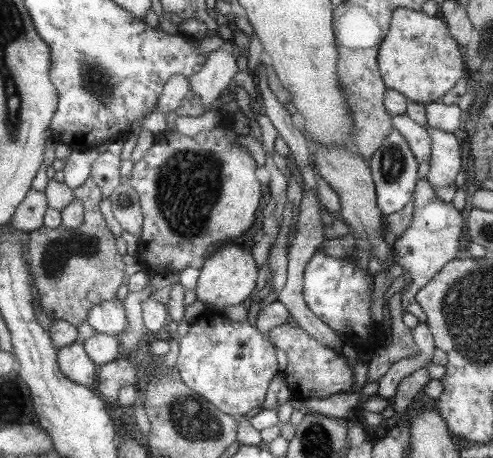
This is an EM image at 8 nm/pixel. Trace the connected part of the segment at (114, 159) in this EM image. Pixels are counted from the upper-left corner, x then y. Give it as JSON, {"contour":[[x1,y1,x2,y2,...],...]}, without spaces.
{"contour":[[105,150,94,163,92,178,102,187,104,198,110,199,123,183,122,158]]}

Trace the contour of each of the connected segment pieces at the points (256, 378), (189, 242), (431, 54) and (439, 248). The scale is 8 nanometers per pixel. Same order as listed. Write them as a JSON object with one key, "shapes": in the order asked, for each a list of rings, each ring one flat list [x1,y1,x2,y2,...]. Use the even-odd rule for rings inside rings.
{"shapes":[[[206,310,189,327,187,335,181,338,176,361,178,375,182,382,207,402,216,406,218,410,234,418,250,414,252,408,262,406,268,384,278,373,278,360,276,360,278,349,274,348,274,343,247,320,234,321,223,312,214,310]],[[223,122,220,127,202,131,192,138,173,132,162,134,146,155,134,163,128,183,136,190,134,198,141,204,144,217,137,256,152,276,184,270,214,242,236,238,252,226,256,210,260,208,262,188,256,178,256,162,252,154,236,142,236,134,230,126,229,122]],[[397,8,391,18,391,27,379,50,379,71,388,89,400,91,408,98,406,110,416,124,426,128,425,104,440,101,464,76,464,60,448,26,430,18,424,11]],[[420,178,415,192,415,207,413,209,413,219,410,226,398,237,393,245,395,249,395,262,402,266,408,274,411,274,412,284,401,298,404,312,414,314,420,323,425,323,427,313,416,300,419,290,427,286,443,268,456,258,458,248,460,248,460,236,462,236,462,226,464,218,462,214,452,206,452,202,444,201,434,192,432,185,424,178]]]}

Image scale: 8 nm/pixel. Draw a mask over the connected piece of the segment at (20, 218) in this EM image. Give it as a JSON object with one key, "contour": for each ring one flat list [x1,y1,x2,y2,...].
{"contour":[[32,189,26,200,14,214,11,225,27,233,40,230,45,226,46,216,51,209,47,191]]}

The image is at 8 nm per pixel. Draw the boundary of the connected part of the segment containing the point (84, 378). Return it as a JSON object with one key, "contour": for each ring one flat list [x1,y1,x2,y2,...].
{"contour":[[76,342,72,346,59,349,59,364,63,374,77,384,86,385,98,390,99,370,96,361,92,360,84,342]]}

